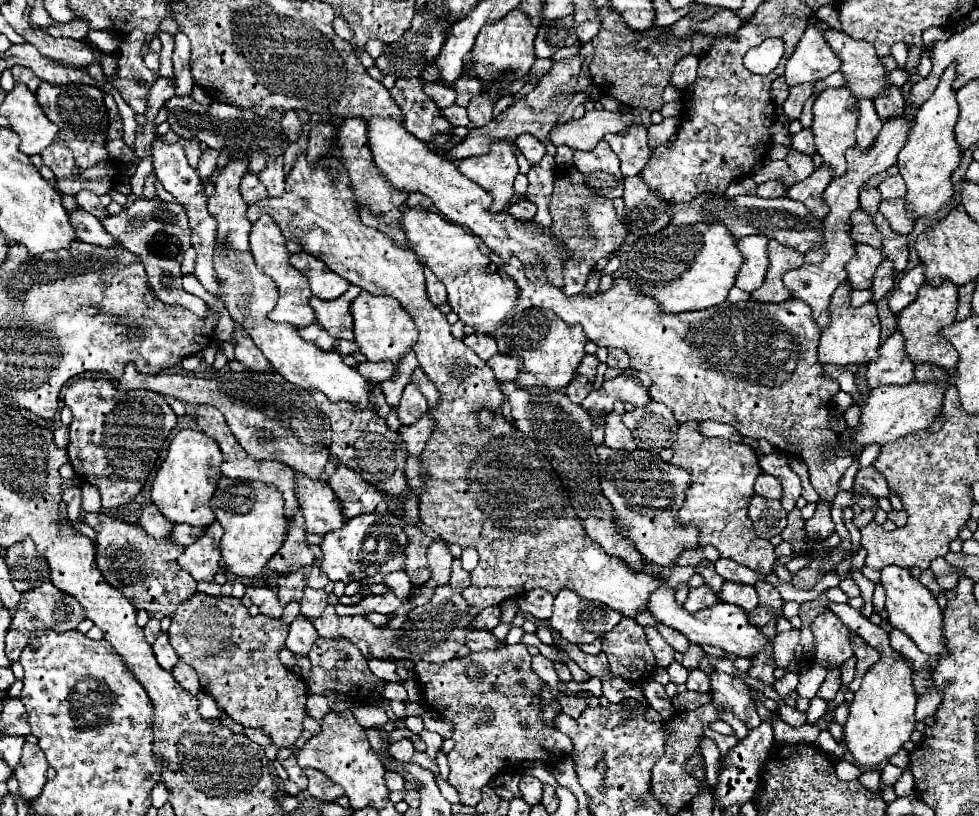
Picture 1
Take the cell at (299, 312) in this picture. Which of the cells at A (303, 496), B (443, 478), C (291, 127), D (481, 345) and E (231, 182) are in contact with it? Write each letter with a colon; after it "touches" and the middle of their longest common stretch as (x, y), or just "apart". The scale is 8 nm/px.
A: apart
B: touches (275, 223)
C: apart
D: apart
E: touches (249, 236)

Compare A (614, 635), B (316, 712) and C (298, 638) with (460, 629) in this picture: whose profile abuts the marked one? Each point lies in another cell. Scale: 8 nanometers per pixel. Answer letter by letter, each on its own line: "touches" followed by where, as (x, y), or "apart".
A: apart
B: apart
C: touches (314, 627)

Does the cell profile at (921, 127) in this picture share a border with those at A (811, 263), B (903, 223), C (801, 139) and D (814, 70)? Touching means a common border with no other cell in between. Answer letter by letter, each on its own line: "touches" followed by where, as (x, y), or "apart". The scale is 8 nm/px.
A: touches (903, 144)
B: touches (907, 208)
C: apart
D: apart

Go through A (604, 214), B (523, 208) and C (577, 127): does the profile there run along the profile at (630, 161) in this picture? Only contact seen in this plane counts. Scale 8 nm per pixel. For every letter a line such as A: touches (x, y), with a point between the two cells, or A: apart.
A: apart
B: apart
C: touches (618, 134)

